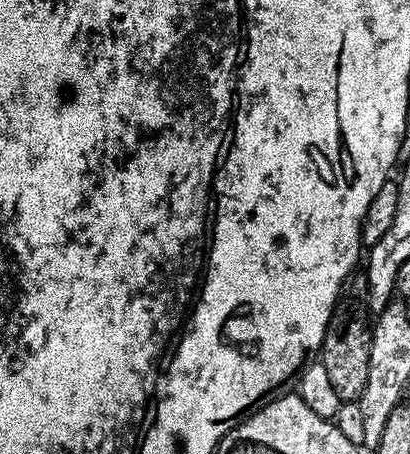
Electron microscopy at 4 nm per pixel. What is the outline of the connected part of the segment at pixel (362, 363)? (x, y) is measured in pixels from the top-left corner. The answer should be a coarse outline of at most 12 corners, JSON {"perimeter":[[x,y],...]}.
{"perimeter":[[358,272],[330,318],[320,361],[343,403],[368,384],[372,315]]}

